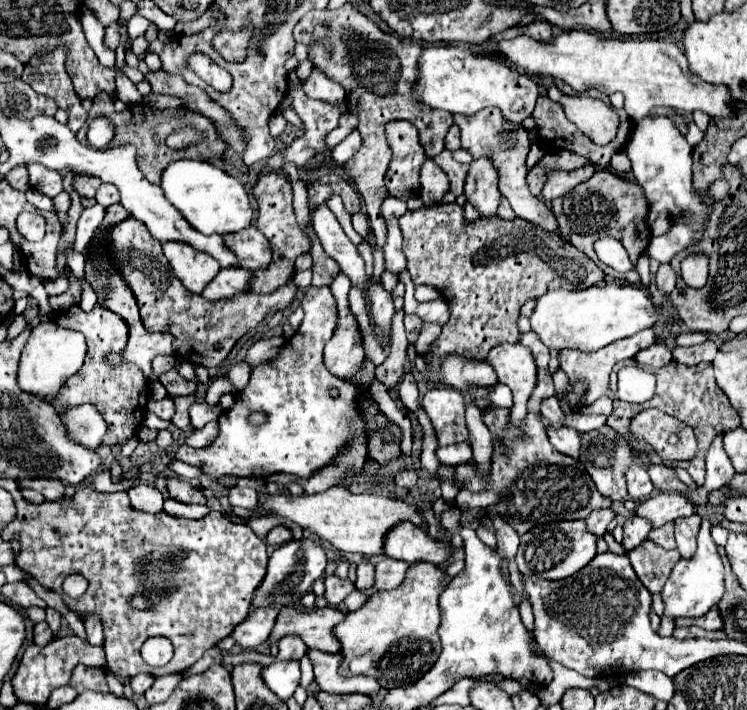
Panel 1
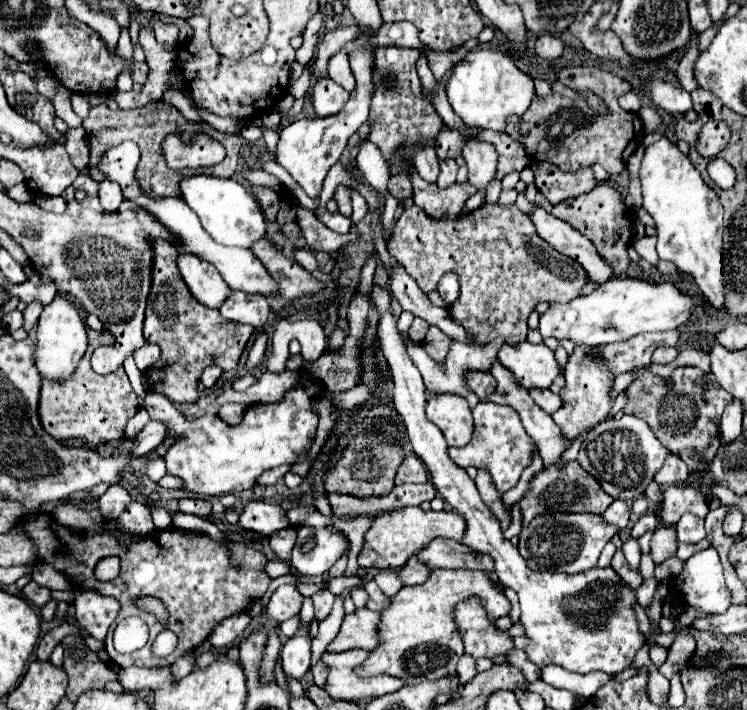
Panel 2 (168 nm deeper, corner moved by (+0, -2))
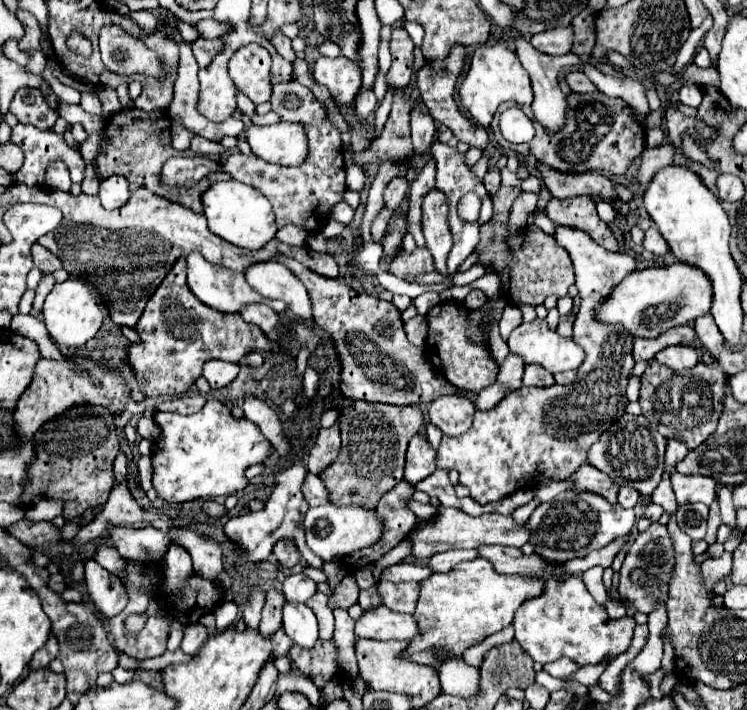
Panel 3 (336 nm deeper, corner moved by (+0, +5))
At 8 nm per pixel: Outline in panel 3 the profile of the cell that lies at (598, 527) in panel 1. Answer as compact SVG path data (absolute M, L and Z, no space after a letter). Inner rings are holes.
M622 485L622 487L620 487L618 503L620 503L624 509L636 507L638 499L640 499L640 493L636 493L636 489L632 489L632 485Z

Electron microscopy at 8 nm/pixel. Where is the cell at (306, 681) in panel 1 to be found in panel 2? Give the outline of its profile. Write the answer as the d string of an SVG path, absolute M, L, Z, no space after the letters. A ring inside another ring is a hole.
M346 590L344 594L340 594L334 602L334 608L332 612L328 614L326 620L320 622L320 628L318 628L318 636L312 640L312 666L320 660L324 648L334 640L334 636L338 634L338 628L342 624L342 616L344 616L344 608L342 608L342 600L344 596L350 594L350 590Z

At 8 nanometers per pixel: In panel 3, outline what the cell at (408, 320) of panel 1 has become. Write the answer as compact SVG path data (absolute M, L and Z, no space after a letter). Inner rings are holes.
M416 315L414 319L406 321L404 323L404 331L406 331L406 337L412 345L416 347L424 347L424 341L426 341L426 335L428 335L428 323L426 323L426 317L424 315Z

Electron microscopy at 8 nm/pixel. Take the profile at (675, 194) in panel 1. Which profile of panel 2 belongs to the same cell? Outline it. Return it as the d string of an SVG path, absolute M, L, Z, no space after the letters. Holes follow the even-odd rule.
M662 136L658 142L650 144L646 148L646 154L642 158L640 166L640 182L642 182L642 208L648 210L648 214L656 222L658 230L658 256L660 260L674 262L680 270L694 276L698 288L708 298L708 302L716 308L724 304L724 276L722 276L722 234L724 234L724 220L722 220L722 204L716 196L716 192L706 186L700 172L692 168L692 162L686 154L678 150L674 142L670 142L666 136Z

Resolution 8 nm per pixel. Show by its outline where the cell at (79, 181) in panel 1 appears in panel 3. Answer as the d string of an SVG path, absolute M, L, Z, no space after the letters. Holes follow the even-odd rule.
M88 163L86 165L86 177L84 177L84 183L82 183L82 191L90 193L90 195L96 195L98 187L100 187L100 175L96 173L94 163Z

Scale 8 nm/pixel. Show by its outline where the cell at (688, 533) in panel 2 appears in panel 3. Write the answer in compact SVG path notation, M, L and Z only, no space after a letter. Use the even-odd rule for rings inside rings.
M692 503L692 505L680 505L676 511L676 521L680 529L690 535L694 541L704 539L706 535L706 519L708 519L708 507L704 503Z

